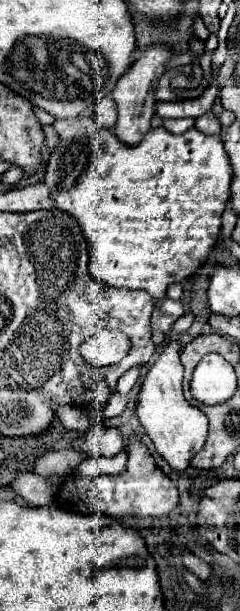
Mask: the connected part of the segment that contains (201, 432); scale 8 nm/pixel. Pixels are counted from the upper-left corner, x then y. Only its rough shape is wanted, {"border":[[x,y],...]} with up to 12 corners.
{"border":[[179,343],[149,369],[137,415],[173,471],[191,469],[207,417],[183,397]]}

